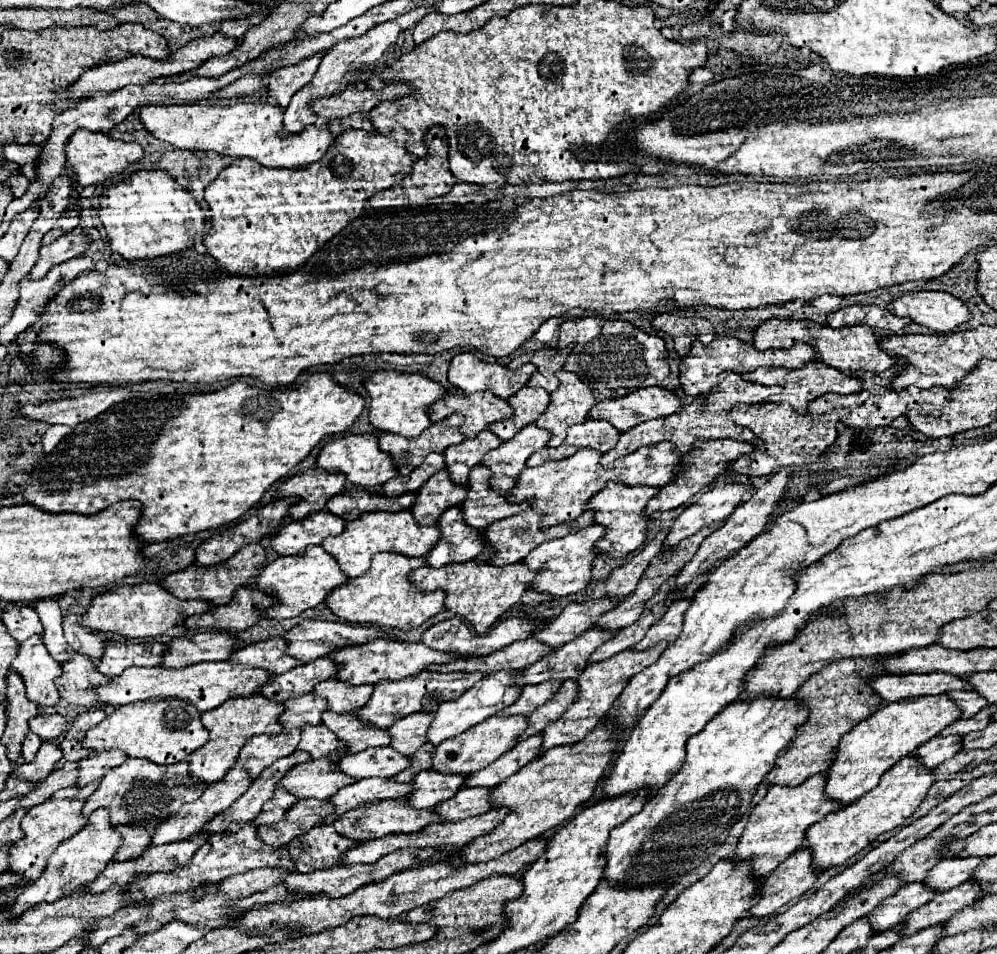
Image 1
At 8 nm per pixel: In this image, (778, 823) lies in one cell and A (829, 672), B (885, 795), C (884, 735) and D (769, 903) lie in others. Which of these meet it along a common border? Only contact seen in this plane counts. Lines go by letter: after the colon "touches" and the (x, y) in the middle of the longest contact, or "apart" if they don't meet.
A: touches (800, 783)
B: touches (816, 822)
C: touches (826, 795)
D: touches (782, 862)

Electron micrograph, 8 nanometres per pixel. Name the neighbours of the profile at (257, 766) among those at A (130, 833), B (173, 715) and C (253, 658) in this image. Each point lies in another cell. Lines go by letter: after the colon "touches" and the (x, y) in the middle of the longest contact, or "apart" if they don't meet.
A: apart
B: apart
C: apart

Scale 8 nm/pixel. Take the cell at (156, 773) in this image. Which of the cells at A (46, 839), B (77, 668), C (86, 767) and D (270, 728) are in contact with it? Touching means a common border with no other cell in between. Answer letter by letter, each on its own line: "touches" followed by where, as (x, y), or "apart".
A: touches (81, 810)
B: apart
C: touches (111, 768)
D: touches (193, 776)

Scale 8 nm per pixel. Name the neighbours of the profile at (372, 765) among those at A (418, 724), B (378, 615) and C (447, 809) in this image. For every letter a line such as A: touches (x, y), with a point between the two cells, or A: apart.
A: touches (398, 752)
B: apart
C: apart

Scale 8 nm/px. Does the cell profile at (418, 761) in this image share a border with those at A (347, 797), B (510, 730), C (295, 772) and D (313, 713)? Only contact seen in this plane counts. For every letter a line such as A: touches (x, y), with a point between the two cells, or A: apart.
A: touches (398, 781)
B: touches (430, 757)
C: apart
D: apart

